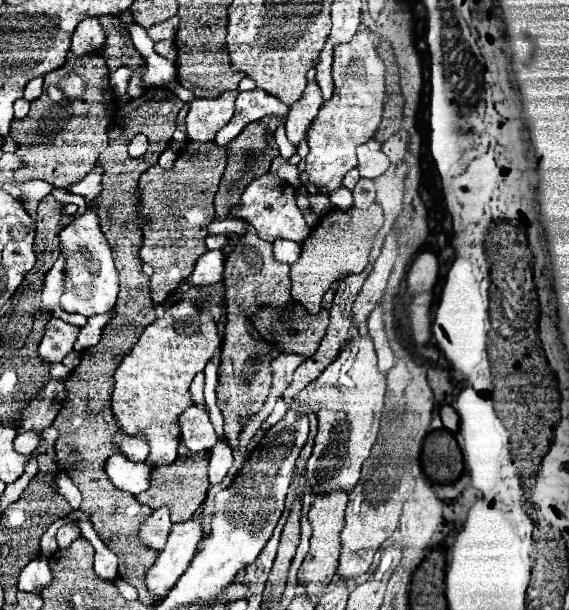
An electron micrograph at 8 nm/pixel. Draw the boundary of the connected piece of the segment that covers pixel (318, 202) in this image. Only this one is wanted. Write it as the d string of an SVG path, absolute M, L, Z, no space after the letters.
M312 193L310 195L310 209L316 213L316 215L326 215L332 207L330 207L330 201L326 195L318 195L318 193Z

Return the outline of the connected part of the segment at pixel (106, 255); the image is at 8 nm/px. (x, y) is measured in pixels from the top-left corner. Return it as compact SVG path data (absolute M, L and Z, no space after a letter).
M94 167L80 183L70 185L70 191L86 197L86 211L76 217L66 229L60 233L60 245L62 245L62 255L68 259L66 267L66 289L62 295L62 305L68 313L80 313L80 315L98 315L98 313L110 313L116 305L116 295L118 295L118 271L114 267L112 255L108 241L102 233L98 219L98 213L94 209L94 198L102 191L102 167Z

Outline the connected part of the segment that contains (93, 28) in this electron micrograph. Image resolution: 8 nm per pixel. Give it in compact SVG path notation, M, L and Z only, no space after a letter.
M86 19L78 25L72 37L72 53L74 55L88 55L88 53L100 53L106 43L106 33L98 19Z

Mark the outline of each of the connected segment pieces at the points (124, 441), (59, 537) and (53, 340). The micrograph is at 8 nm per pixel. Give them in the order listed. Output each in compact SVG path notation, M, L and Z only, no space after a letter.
M122 433L122 437L116 435L114 441L116 441L118 449L120 449L130 461L134 461L134 463L146 461L146 457L148 457L148 445L146 445L146 441L144 441L142 437L130 437L130 435Z
M68 523L68 525L62 525L60 529L58 529L58 533L56 533L56 541L58 541L58 547L66 547L66 545L70 545L74 539L78 539L80 537L80 533L76 531L76 527L72 525L72 523Z
M52 317L46 325L44 339L38 347L42 359L48 363L62 361L72 351L78 333L80 333L80 327L74 327L74 325L62 321L58 317Z

